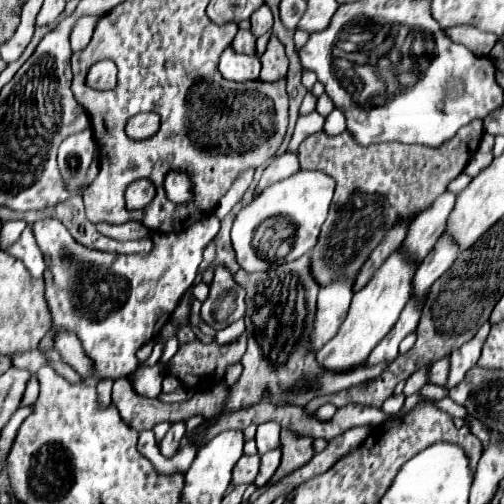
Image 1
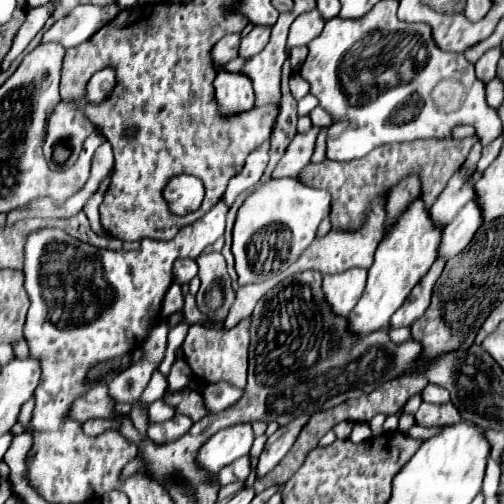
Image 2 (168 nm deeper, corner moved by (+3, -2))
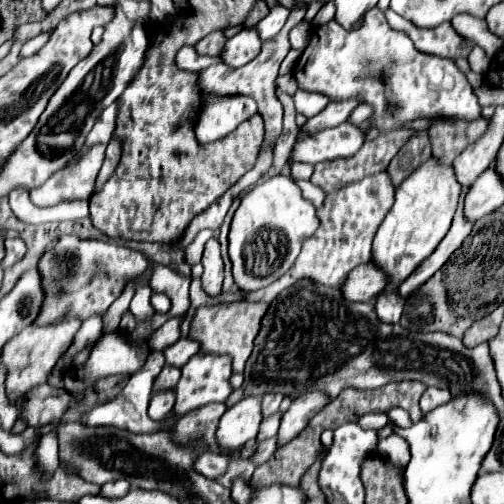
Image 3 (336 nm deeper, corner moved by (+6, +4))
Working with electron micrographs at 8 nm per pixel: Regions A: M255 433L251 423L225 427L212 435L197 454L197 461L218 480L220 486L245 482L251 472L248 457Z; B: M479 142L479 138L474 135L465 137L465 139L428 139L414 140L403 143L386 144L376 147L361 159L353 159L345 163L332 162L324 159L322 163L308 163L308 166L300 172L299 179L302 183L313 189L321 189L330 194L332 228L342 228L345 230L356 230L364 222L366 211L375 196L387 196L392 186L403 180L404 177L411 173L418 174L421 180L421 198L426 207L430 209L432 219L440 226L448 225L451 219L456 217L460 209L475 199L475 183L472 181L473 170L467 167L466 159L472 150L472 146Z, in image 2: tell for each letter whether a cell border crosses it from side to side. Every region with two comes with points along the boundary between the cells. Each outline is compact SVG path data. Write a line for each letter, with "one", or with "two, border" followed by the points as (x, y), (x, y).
A: two, border (247, 456), (240, 456), (229, 462), (215, 476)
B: two, border (465, 163), (449, 178), (429, 208)

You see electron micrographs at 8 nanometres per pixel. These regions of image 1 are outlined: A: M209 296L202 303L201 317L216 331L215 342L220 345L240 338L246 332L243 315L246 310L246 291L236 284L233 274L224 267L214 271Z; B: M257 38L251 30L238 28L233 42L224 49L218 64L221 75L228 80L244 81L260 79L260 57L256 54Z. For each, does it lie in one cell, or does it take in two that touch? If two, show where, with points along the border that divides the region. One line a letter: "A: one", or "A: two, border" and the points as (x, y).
A: two, border (242, 318), (228, 324), (215, 330)
B: two, border (230, 46), (239, 52), (255, 54)

